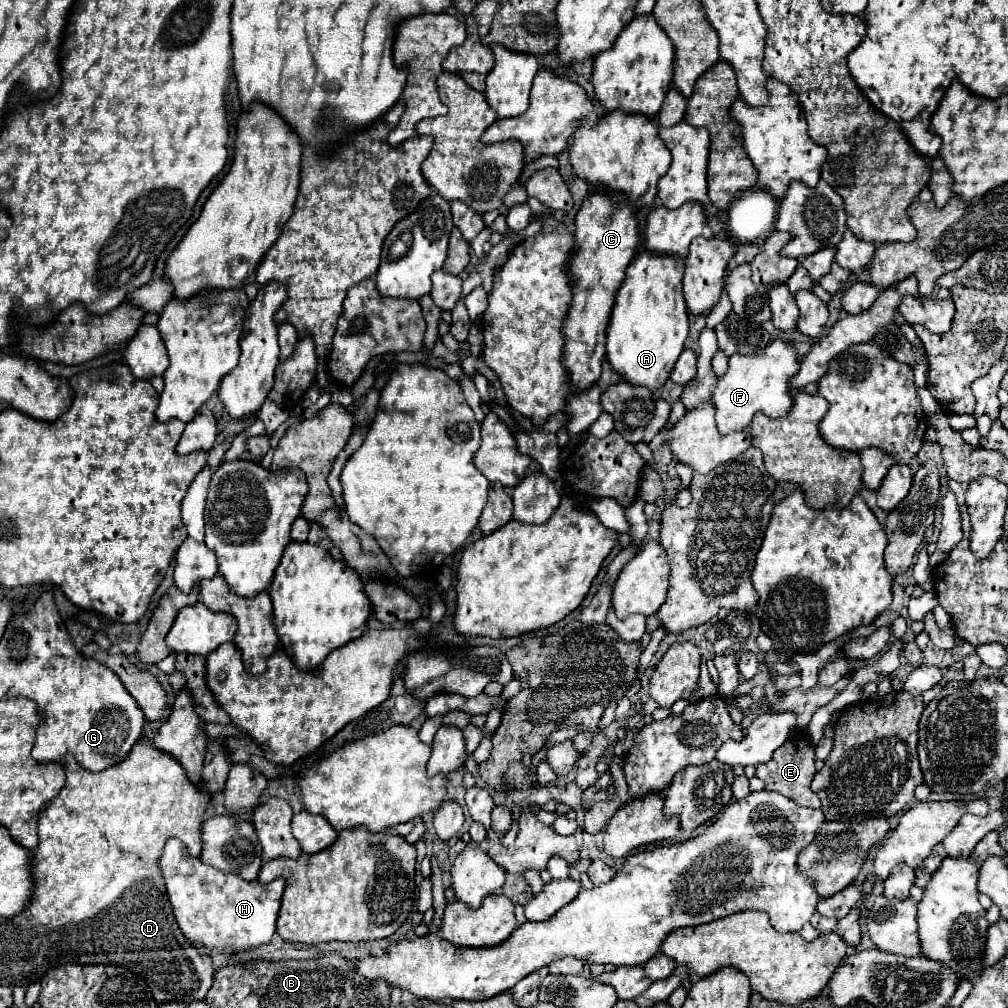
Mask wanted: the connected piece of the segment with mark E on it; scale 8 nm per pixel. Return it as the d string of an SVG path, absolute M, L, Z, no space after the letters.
M793 731L789 735L789 739L785 741L785 745L781 745L781 749L777 749L773 753L773 759L767 761L765 765L757 765L757 777L765 781L765 789L767 791L777 791L789 799L793 799L795 803L799 805L805 805L805 807L821 807L821 801L819 797L811 791L811 779L813 775L817 773L815 769L815 755L813 755L813 743L809 741L809 735L801 733L801 731Z

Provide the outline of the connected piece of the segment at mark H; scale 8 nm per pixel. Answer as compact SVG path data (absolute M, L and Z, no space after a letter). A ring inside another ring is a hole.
M175 837L167 841L161 855L161 869L175 919L189 941L203 943L209 953L213 951L247 951L257 945L269 943L275 933L275 919L285 889L285 879L271 883L245 881L235 873L221 873L203 865L199 857L191 857Z

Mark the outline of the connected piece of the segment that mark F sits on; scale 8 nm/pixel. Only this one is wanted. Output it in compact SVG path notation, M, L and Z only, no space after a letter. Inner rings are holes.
M771 339L767 349L759 349L753 355L731 355L729 369L717 379L717 387L711 401L717 409L717 427L721 433L747 429L757 411L769 413L769 417L785 417L793 405L789 381L799 371L799 353L791 341Z

